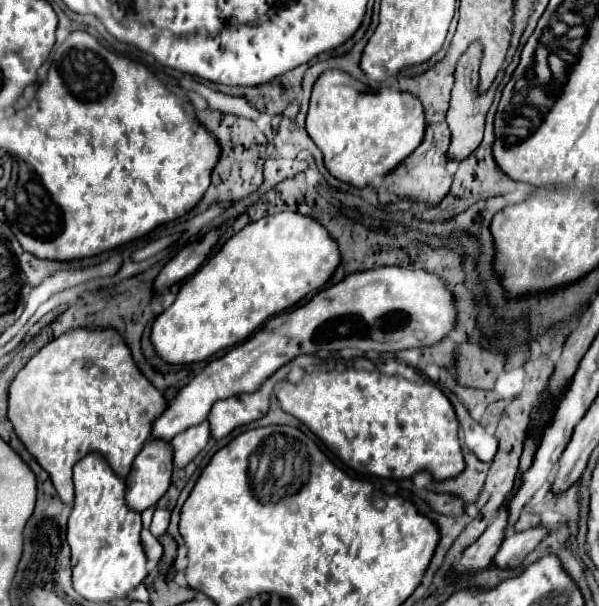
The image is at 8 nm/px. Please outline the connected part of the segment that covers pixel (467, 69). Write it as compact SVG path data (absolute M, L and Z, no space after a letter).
M465 52L461 60L457 62L454 72L454 86L451 90L451 106L447 112L447 124L451 130L451 146L447 150L447 158L451 162L459 162L471 156L471 152L481 144L483 140L483 126L485 126L485 114L493 102L493 90L485 94L477 94L477 82L479 82L479 56L473 56Z

